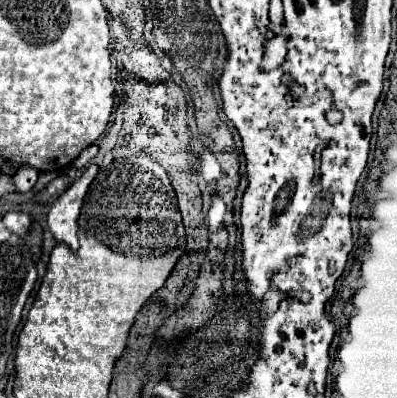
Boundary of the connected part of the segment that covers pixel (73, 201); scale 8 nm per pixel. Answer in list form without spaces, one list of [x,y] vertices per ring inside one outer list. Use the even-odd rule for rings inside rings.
[[[89,165],[87,171],[81,175],[81,179],[77,179],[63,195],[59,195],[55,199],[55,203],[49,209],[47,215],[47,223],[49,223],[49,231],[53,233],[57,243],[65,243],[71,251],[79,249],[79,239],[77,239],[77,219],[81,213],[81,205],[85,199],[85,193],[91,185],[91,181],[97,175],[97,165]]]

